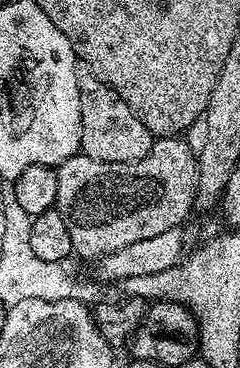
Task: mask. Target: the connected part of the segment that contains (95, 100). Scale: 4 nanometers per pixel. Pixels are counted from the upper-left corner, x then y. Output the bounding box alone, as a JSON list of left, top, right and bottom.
[76,62,155,163]

